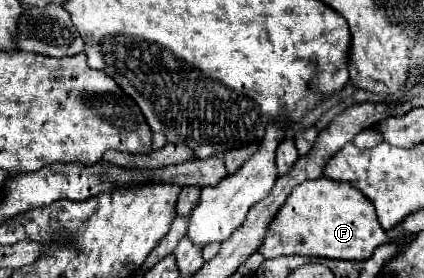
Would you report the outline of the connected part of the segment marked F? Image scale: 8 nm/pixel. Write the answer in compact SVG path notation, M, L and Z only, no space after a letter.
M323 176L303 182L289 194L285 206L277 212L273 226L269 226L269 234L259 252L265 258L307 254L335 260L367 260L377 246L387 242L389 236L379 226L373 204L355 186Z

